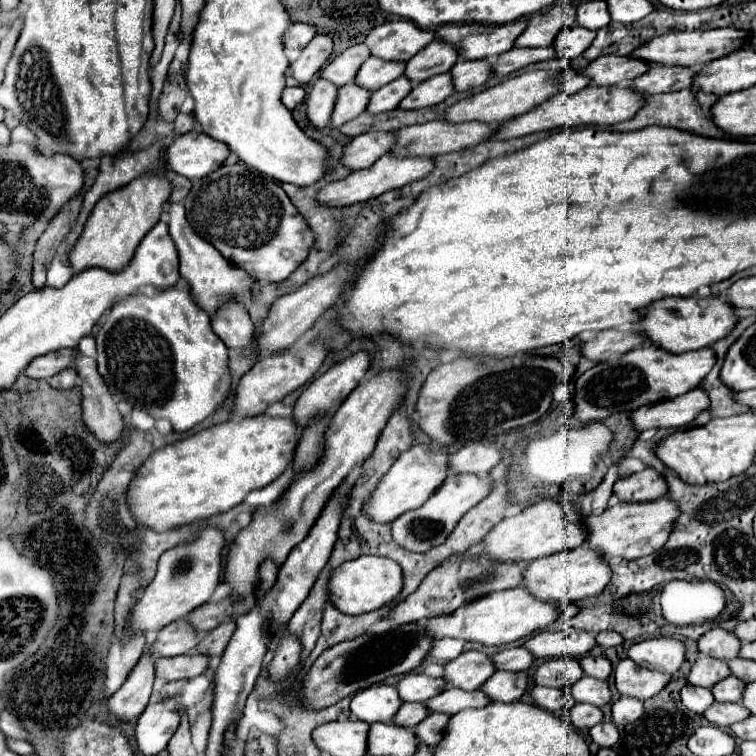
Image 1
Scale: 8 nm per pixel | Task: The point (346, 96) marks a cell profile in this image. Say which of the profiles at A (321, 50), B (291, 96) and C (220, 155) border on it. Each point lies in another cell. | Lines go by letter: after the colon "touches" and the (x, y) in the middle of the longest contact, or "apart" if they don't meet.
A: apart
B: apart
C: apart

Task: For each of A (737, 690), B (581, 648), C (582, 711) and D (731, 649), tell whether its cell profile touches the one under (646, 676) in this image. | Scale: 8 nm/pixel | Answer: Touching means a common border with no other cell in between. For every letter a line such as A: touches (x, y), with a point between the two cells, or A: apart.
A: apart
B: apart
C: apart
D: apart

